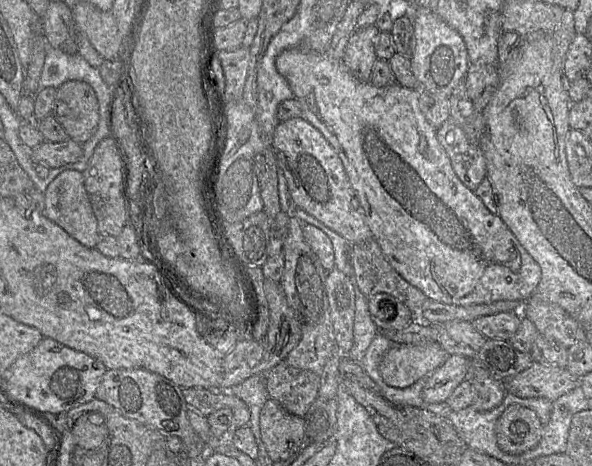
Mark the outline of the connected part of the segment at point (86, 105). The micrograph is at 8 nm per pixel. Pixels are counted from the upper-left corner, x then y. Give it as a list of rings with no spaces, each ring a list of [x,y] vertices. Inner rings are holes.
[[[69,80],[56,91],[53,115],[70,139],[87,142],[96,132],[99,103],[94,89],[85,81]]]

